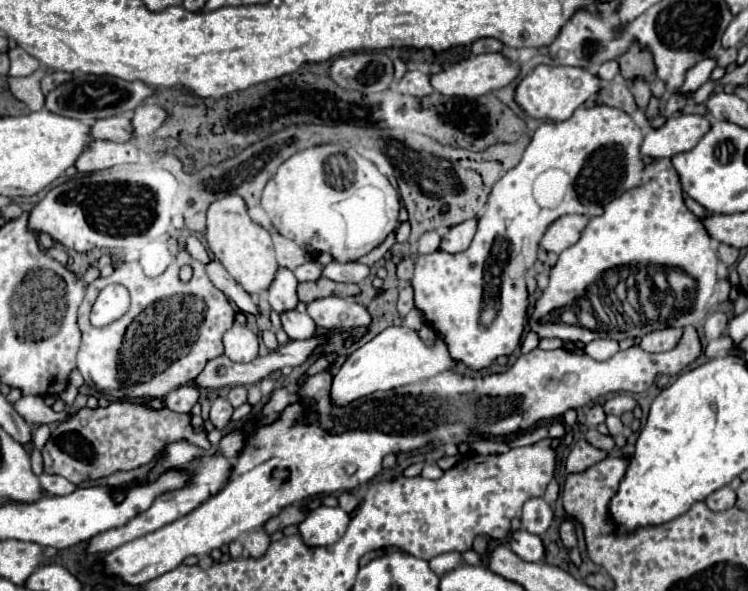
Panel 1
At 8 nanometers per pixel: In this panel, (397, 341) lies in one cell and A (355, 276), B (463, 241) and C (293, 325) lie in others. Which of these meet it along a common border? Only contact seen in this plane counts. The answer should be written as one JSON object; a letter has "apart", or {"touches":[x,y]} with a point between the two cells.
{"A":"apart","B":"apart","C":"apart"}

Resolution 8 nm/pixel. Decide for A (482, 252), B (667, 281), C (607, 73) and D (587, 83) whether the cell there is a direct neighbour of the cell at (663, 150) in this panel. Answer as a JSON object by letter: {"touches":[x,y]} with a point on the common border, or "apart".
{"A":{"touches":[640,146]},"B":{"touches":[663,157]},"C":"apart","D":"apart"}

